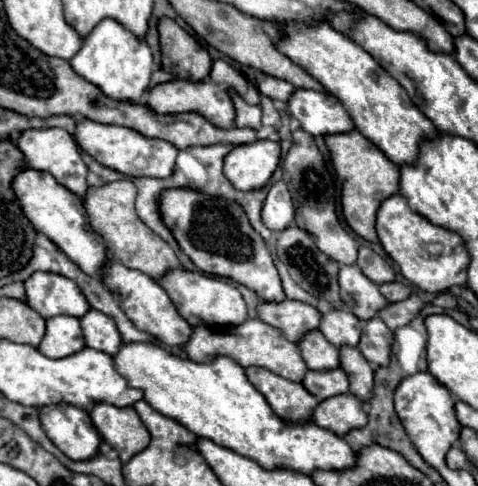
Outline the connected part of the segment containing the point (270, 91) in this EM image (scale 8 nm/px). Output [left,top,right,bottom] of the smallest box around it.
[256,72,296,102]

